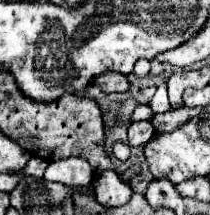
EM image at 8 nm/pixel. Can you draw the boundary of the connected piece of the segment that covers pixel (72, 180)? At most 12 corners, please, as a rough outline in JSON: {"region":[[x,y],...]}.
{"region":[[81,157],[51,161],[43,179],[84,187],[94,177]]}

